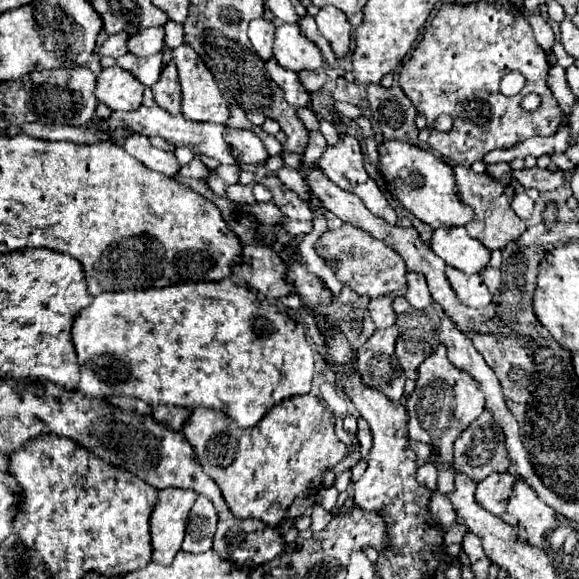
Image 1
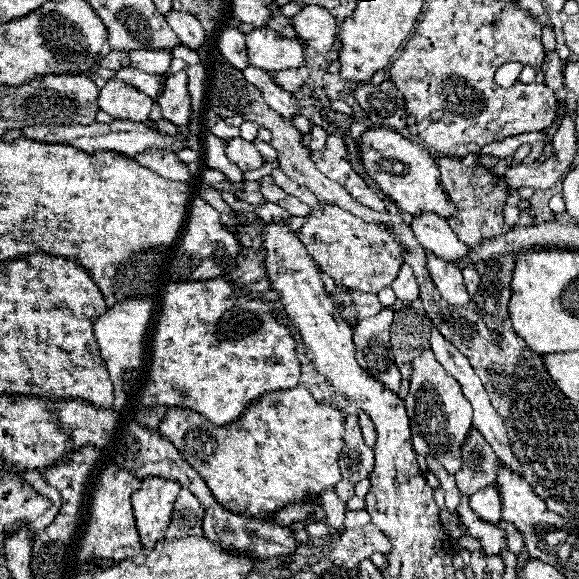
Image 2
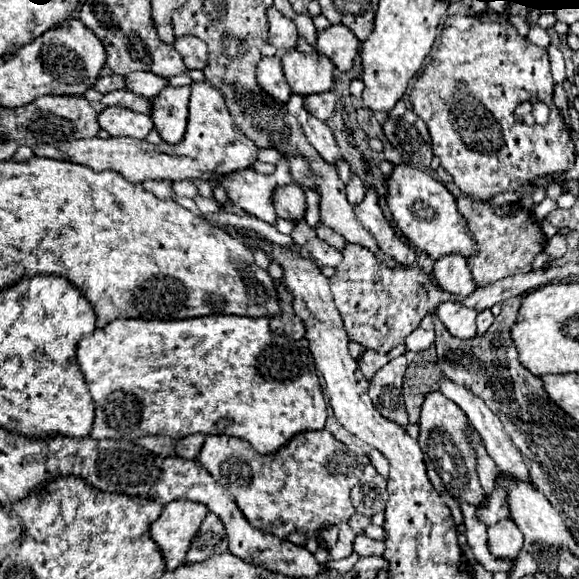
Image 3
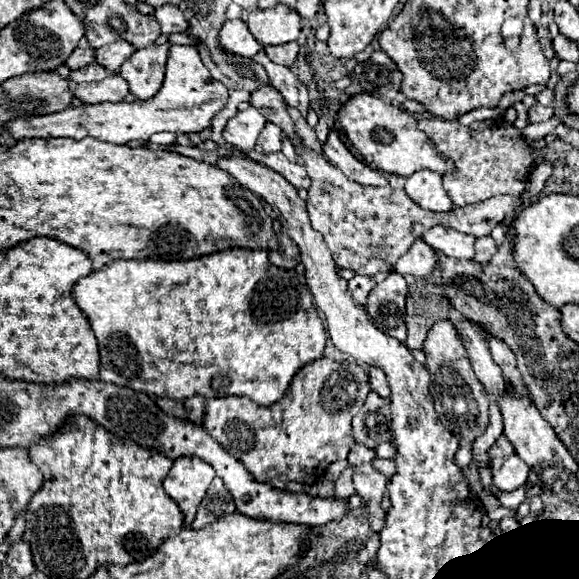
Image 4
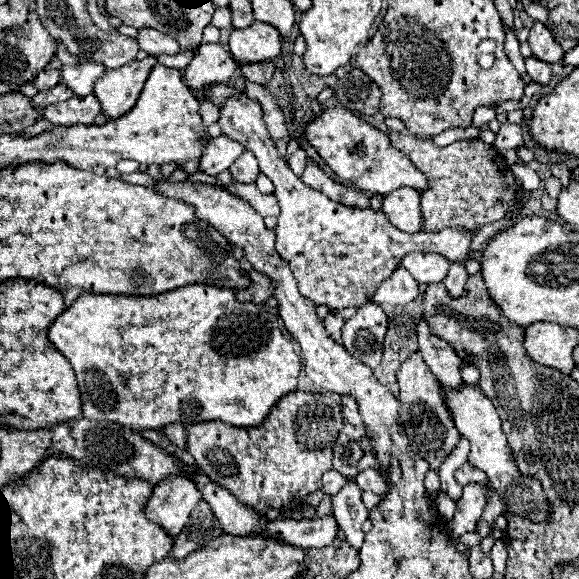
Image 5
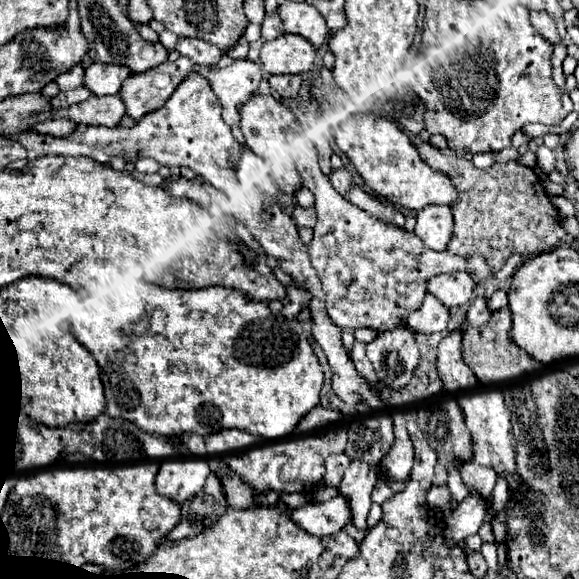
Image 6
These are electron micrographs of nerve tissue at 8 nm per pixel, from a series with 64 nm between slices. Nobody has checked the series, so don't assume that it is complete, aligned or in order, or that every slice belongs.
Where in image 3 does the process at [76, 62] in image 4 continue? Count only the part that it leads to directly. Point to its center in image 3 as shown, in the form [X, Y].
[104, 85]

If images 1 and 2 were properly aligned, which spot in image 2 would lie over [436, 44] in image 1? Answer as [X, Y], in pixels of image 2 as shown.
[430, 36]

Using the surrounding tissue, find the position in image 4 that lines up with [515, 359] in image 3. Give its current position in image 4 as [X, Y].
[534, 288]

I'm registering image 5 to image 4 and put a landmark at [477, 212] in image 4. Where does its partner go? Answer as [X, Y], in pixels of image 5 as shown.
[456, 237]

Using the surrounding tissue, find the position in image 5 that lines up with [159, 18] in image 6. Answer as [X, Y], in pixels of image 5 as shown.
[123, 16]

